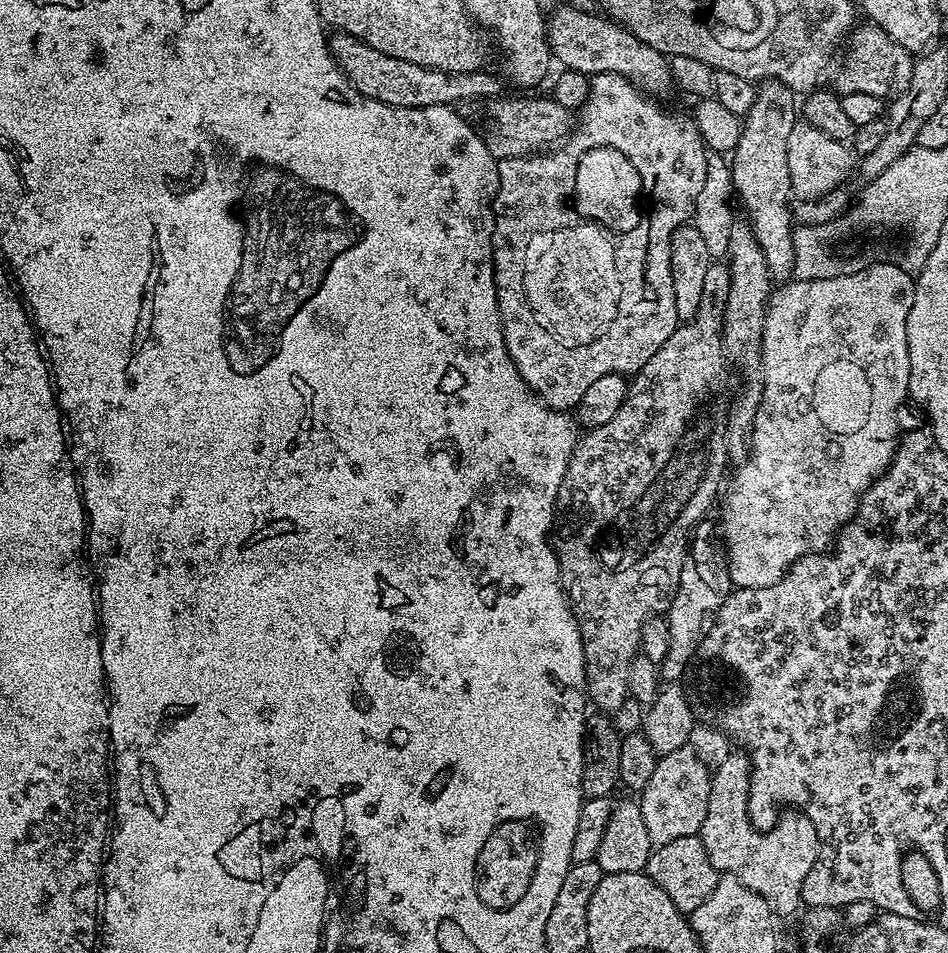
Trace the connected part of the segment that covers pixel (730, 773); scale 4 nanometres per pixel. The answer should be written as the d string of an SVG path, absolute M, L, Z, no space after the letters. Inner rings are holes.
M734 750L712 772L712 786L710 788L710 806L706 810L706 818L702 822L698 833L702 846L706 846L706 854L710 854L710 862L716 867L717 873L727 874L738 878L750 890L754 890L770 905L777 917L795 917L802 908L802 882L806 882L806 874L816 861L817 850L805 852L791 852L782 850L776 840L762 838L752 832L752 823L748 817L748 790L750 760L743 751Z

